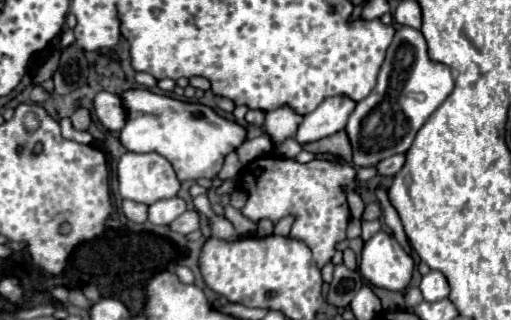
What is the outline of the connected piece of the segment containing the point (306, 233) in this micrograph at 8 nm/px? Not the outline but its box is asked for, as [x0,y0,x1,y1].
[242,156,356,268]

